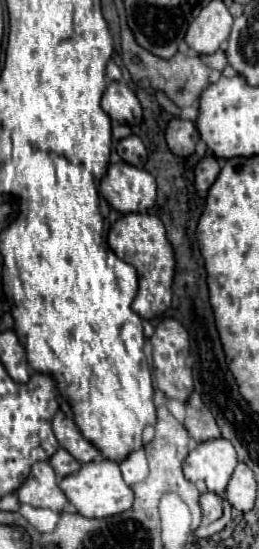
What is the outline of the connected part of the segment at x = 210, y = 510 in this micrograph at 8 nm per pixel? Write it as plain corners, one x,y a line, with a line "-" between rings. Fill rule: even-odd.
204,492
200,496
200,508
202,508
202,514
208,518
208,520
218,520
222,516
222,496
220,494
214,494
214,492

